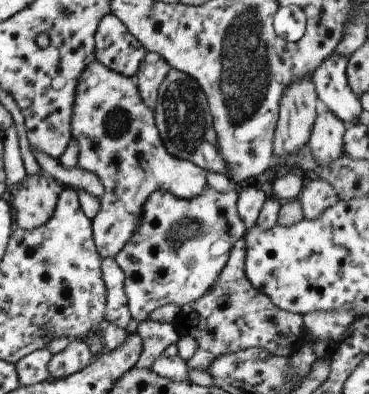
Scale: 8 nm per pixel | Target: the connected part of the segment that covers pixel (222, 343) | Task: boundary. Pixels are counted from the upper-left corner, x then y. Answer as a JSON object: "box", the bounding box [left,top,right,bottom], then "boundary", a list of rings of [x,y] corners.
{"box":[174,238,308,371],"boundary":[[[240,238],[232,247],[228,261],[220,270],[213,287],[196,301],[183,305],[180,315],[174,321],[174,327],[181,337],[190,336],[197,341],[196,353],[189,359],[188,367],[207,371],[207,367],[220,355],[242,348],[259,347],[279,356],[292,356],[304,345],[308,335],[304,333],[303,315],[276,307],[269,295],[258,291],[247,278],[245,259],[245,241]]]}

